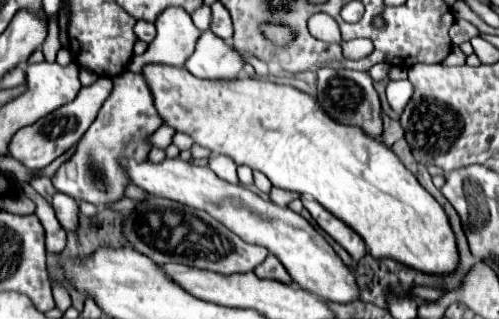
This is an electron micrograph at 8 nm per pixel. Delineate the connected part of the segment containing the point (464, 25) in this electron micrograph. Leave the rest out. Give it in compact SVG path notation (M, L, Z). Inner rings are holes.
M455 20L455 24L453 24L451 30L449 30L449 36L451 36L453 44L459 46L459 44L469 42L471 38L479 36L479 30L477 30L473 24L469 24L467 20Z

